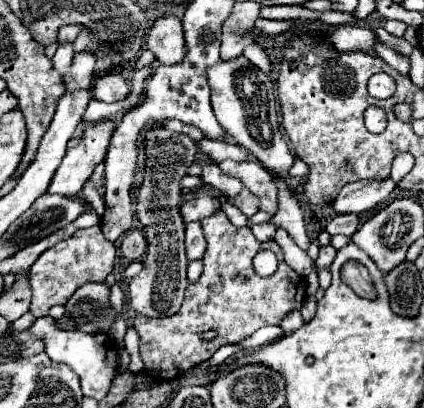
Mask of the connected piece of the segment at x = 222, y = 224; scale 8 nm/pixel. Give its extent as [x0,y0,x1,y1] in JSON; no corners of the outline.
[135,211,305,381]

